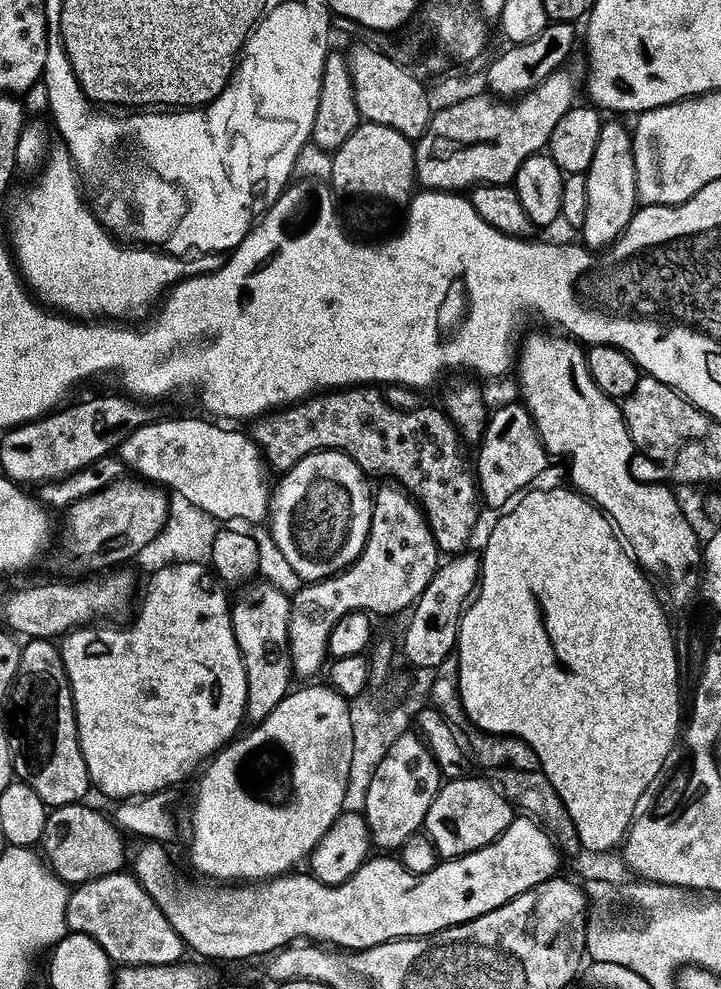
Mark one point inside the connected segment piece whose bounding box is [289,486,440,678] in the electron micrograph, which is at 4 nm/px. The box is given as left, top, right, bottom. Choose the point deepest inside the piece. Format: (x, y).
(401, 558)

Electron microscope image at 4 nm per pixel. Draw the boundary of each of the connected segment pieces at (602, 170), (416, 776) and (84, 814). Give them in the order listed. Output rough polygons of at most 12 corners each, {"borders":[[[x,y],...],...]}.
{"borders":[[[605,123],[586,174],[583,247],[607,250],[636,216],[633,133]],[[403,733],[368,790],[373,845],[402,849],[423,829],[444,779]],[[87,803],[51,809],[42,856],[69,886],[123,873],[125,833]]]}

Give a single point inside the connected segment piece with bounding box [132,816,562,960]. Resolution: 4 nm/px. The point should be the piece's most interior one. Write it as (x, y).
(382, 902)

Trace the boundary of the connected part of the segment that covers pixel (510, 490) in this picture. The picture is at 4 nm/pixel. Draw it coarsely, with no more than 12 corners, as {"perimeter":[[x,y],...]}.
{"perimeter":[[518,402],[489,417],[478,451],[481,499],[497,512],[550,463]]}

